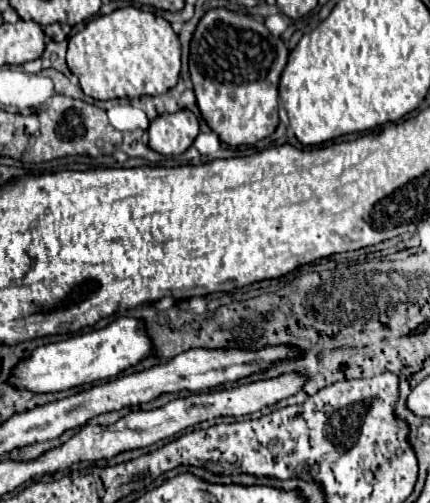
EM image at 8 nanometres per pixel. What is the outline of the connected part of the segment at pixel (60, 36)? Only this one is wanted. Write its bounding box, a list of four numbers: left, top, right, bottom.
[43,23,67,41]

